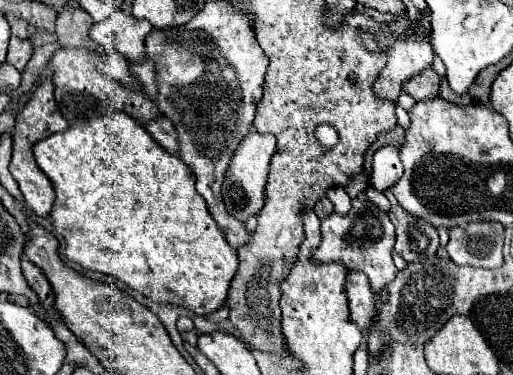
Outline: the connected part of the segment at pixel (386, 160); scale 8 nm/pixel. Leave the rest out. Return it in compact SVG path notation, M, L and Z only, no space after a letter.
M385 145L373 155L373 171L371 171L371 187L377 191L385 191L385 187L393 185L403 173L403 165L399 159L399 151L395 145Z

